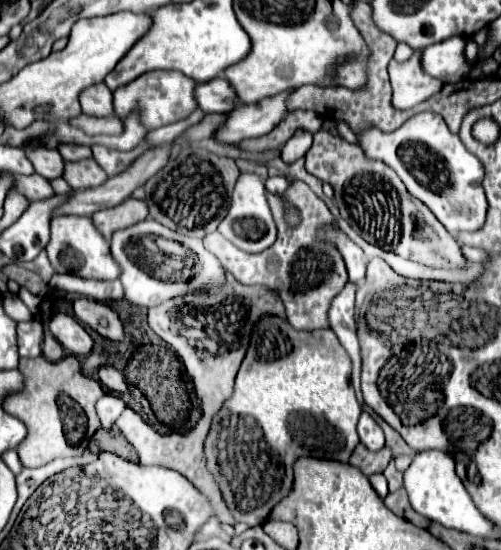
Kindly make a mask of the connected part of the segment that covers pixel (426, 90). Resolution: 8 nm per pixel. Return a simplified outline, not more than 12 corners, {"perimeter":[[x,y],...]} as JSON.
{"perimeter":[[420,53],[388,65],[396,109],[410,109],[442,89],[422,73]]}

